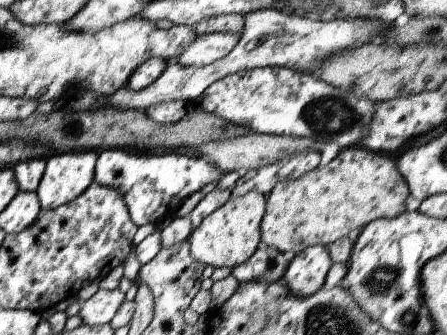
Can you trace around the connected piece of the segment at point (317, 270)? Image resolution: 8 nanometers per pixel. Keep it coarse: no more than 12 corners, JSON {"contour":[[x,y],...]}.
{"contour":[[306,247],[283,278],[296,297],[322,289],[332,264],[327,247]]}

